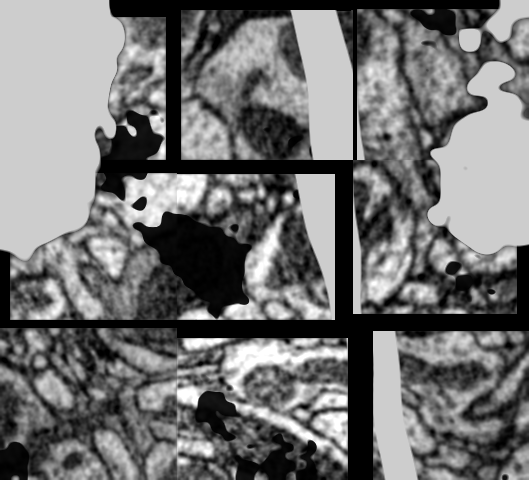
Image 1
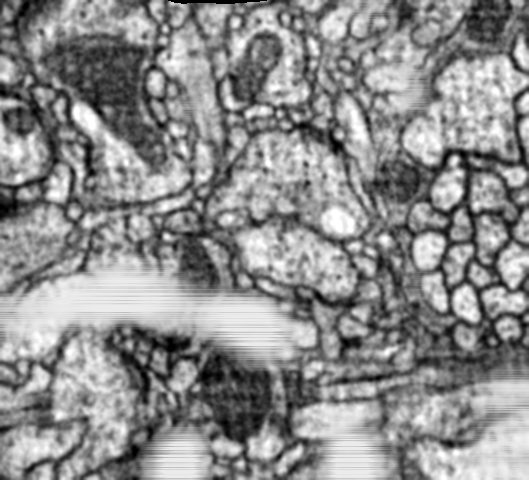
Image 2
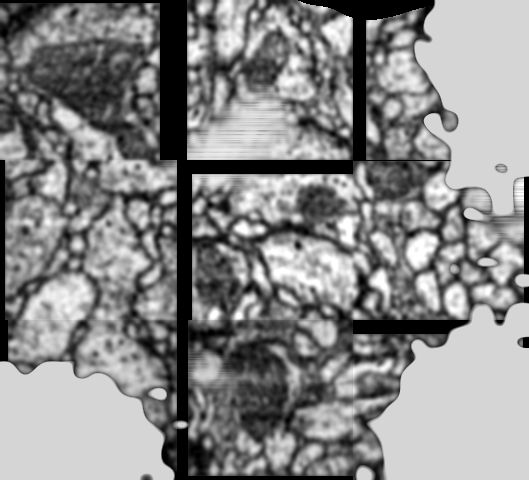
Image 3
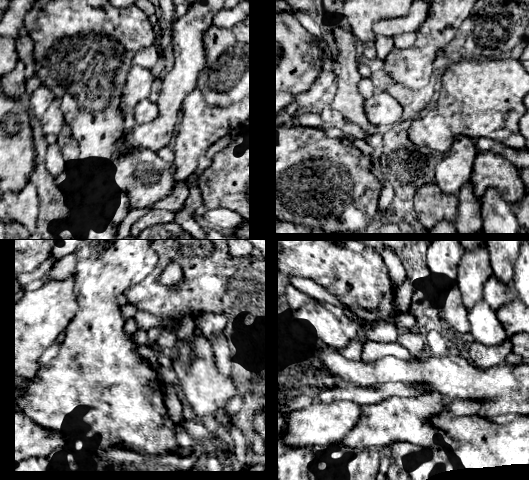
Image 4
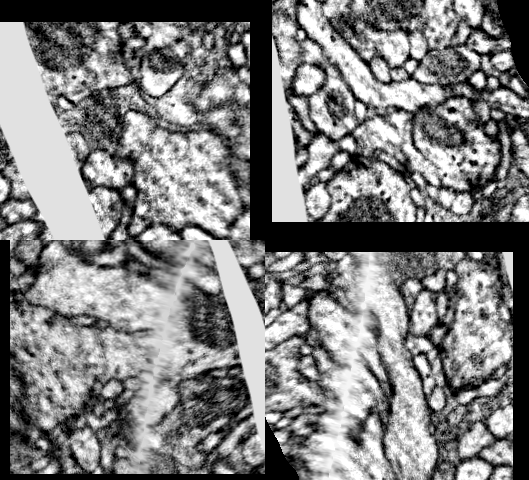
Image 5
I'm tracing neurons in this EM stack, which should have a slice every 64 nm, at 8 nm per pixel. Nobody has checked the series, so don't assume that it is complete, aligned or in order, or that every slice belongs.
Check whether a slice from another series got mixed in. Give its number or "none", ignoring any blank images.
1

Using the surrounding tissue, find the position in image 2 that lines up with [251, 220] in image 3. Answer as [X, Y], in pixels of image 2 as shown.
[237, 215]

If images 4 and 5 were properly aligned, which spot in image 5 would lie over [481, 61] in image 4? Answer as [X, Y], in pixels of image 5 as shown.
[230, 166]

